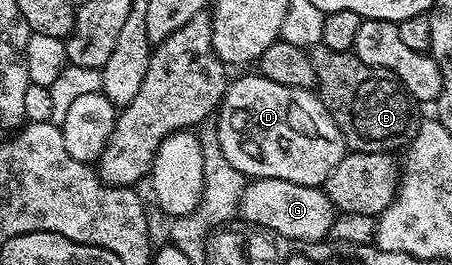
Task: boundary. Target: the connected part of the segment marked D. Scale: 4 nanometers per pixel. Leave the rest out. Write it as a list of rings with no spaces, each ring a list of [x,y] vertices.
[[[258,74],[243,76],[236,84],[234,81],[228,87],[218,116],[219,148],[227,161],[247,178],[281,178],[285,182],[297,182],[301,186],[323,186],[337,162],[341,162],[341,158],[349,151],[334,118],[312,89],[281,86],[281,82],[273,82]]]

